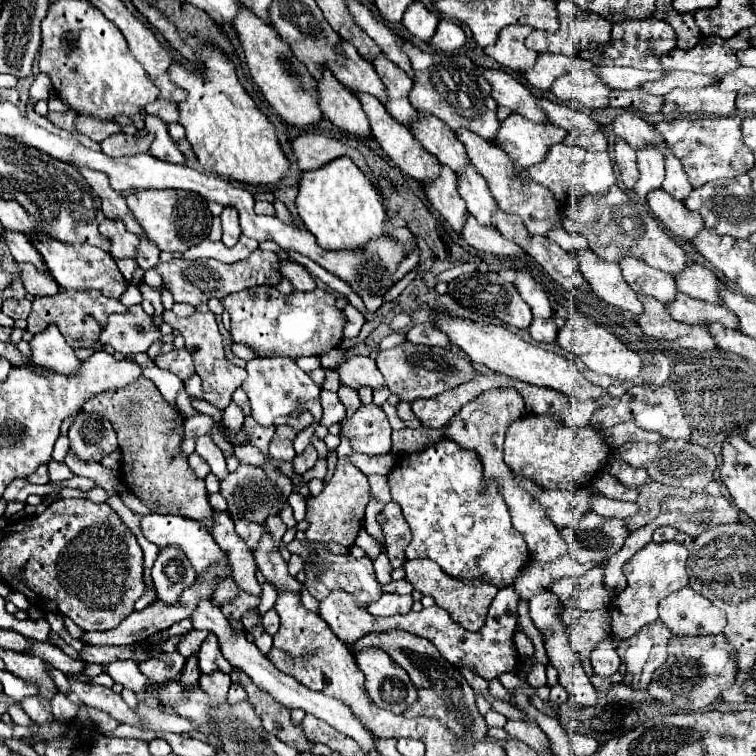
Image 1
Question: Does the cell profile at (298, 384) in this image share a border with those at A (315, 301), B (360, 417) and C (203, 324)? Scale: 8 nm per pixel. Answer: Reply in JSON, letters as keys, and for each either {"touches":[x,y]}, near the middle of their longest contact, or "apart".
{"A":{"touches":[278,356]},"B":"apart","C":{"touches":[246,377]}}

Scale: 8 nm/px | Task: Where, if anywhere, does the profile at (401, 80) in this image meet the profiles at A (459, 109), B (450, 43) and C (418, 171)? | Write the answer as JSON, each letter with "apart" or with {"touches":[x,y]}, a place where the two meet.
{"A":{"touches":[409,100]},"B":"apart","C":{"touches":[394,117]}}

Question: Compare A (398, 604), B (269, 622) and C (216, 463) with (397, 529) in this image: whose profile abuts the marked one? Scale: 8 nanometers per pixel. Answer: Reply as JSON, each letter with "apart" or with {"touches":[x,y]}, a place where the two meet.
{"A":"apart","B":"apart","C":"apart"}

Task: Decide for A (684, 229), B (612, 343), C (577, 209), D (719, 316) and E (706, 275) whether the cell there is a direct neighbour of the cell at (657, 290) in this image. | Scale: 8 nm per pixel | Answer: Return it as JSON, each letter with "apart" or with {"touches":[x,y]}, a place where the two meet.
{"A":"apart","B":"apart","C":{"touches":[646,263]},"D":{"touches":[672,299]},"E":{"touches":[675,283]}}

